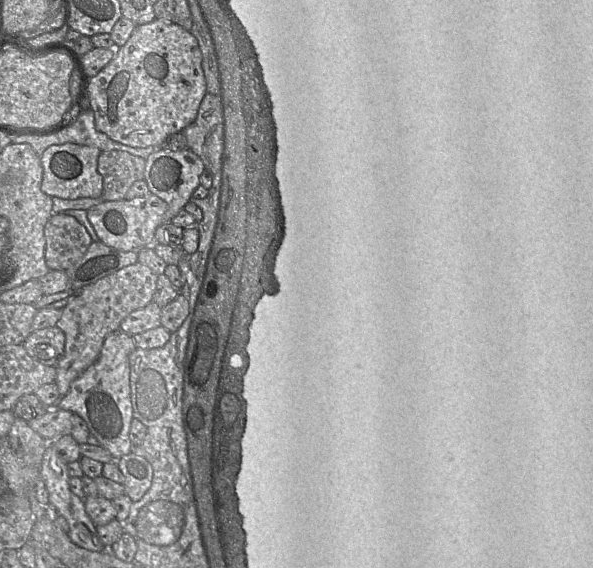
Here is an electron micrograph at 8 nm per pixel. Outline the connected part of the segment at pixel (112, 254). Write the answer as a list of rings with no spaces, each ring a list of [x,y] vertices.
[[[72,209],[63,213],[75,217],[83,224],[93,240],[84,256],[66,270],[70,288],[81,290],[126,266],[138,262],[138,251],[119,251],[100,241],[88,219],[87,211]]]

